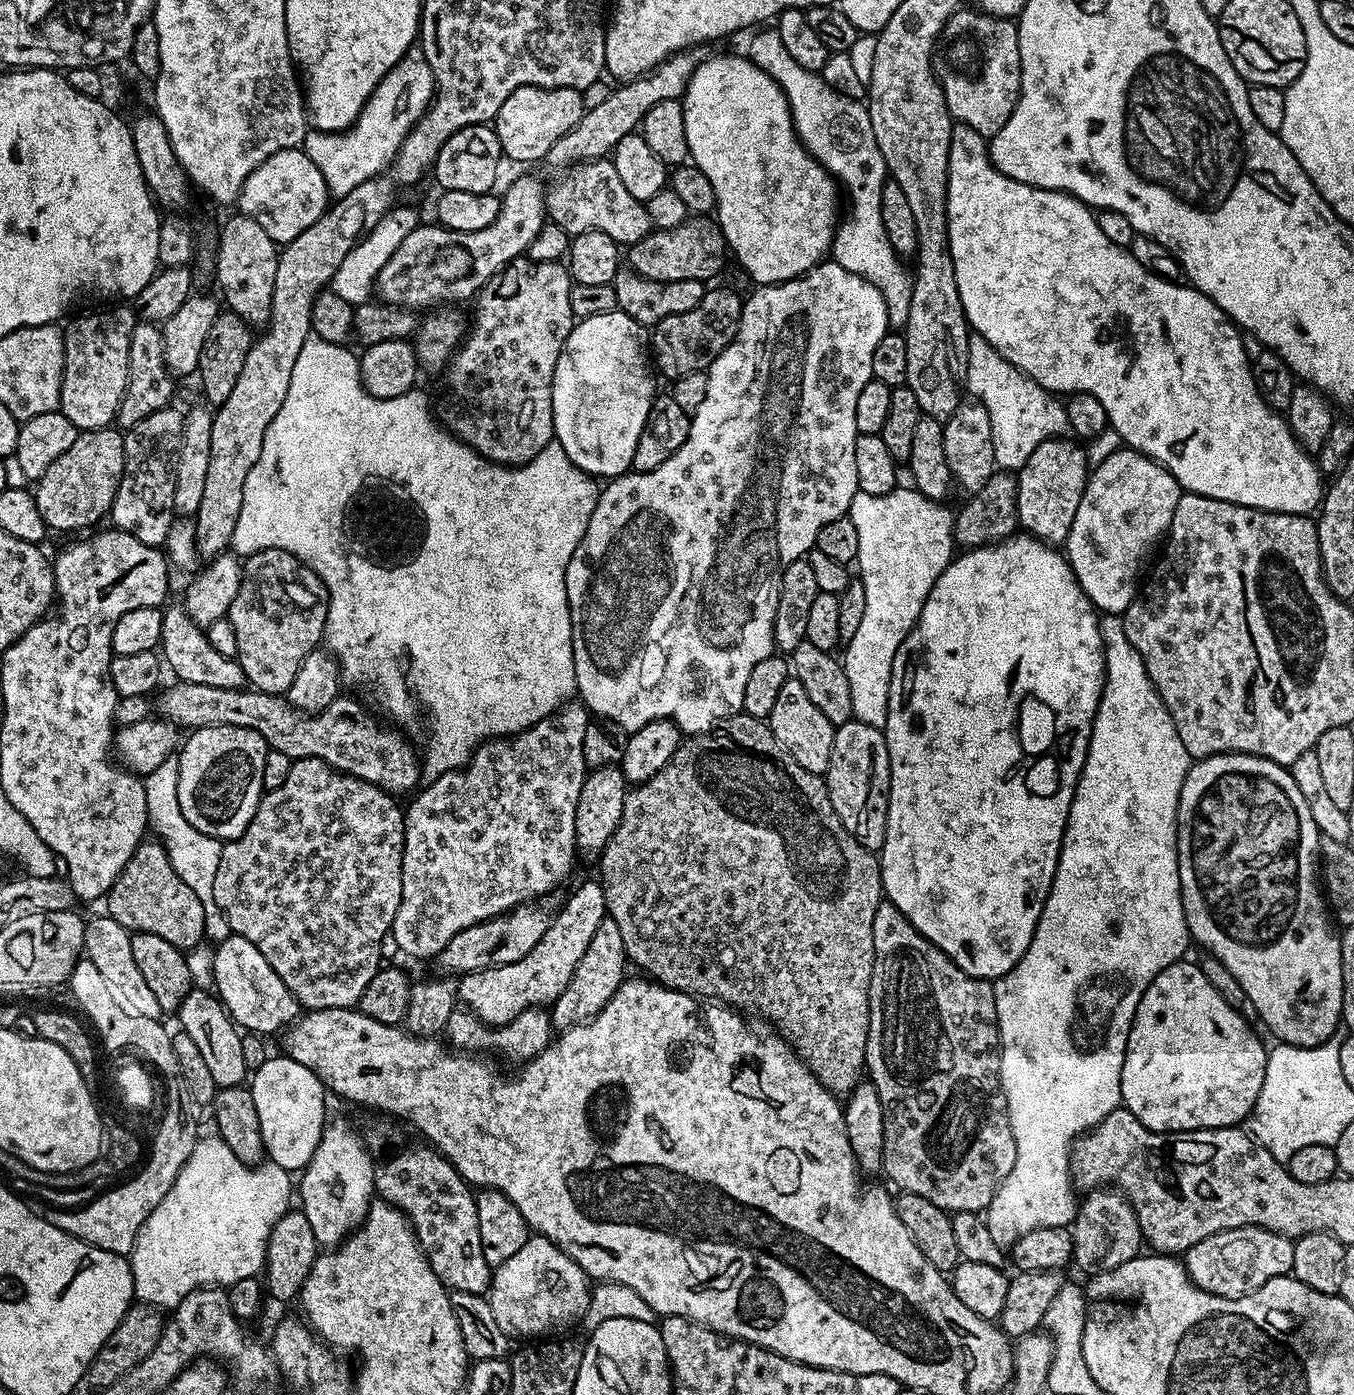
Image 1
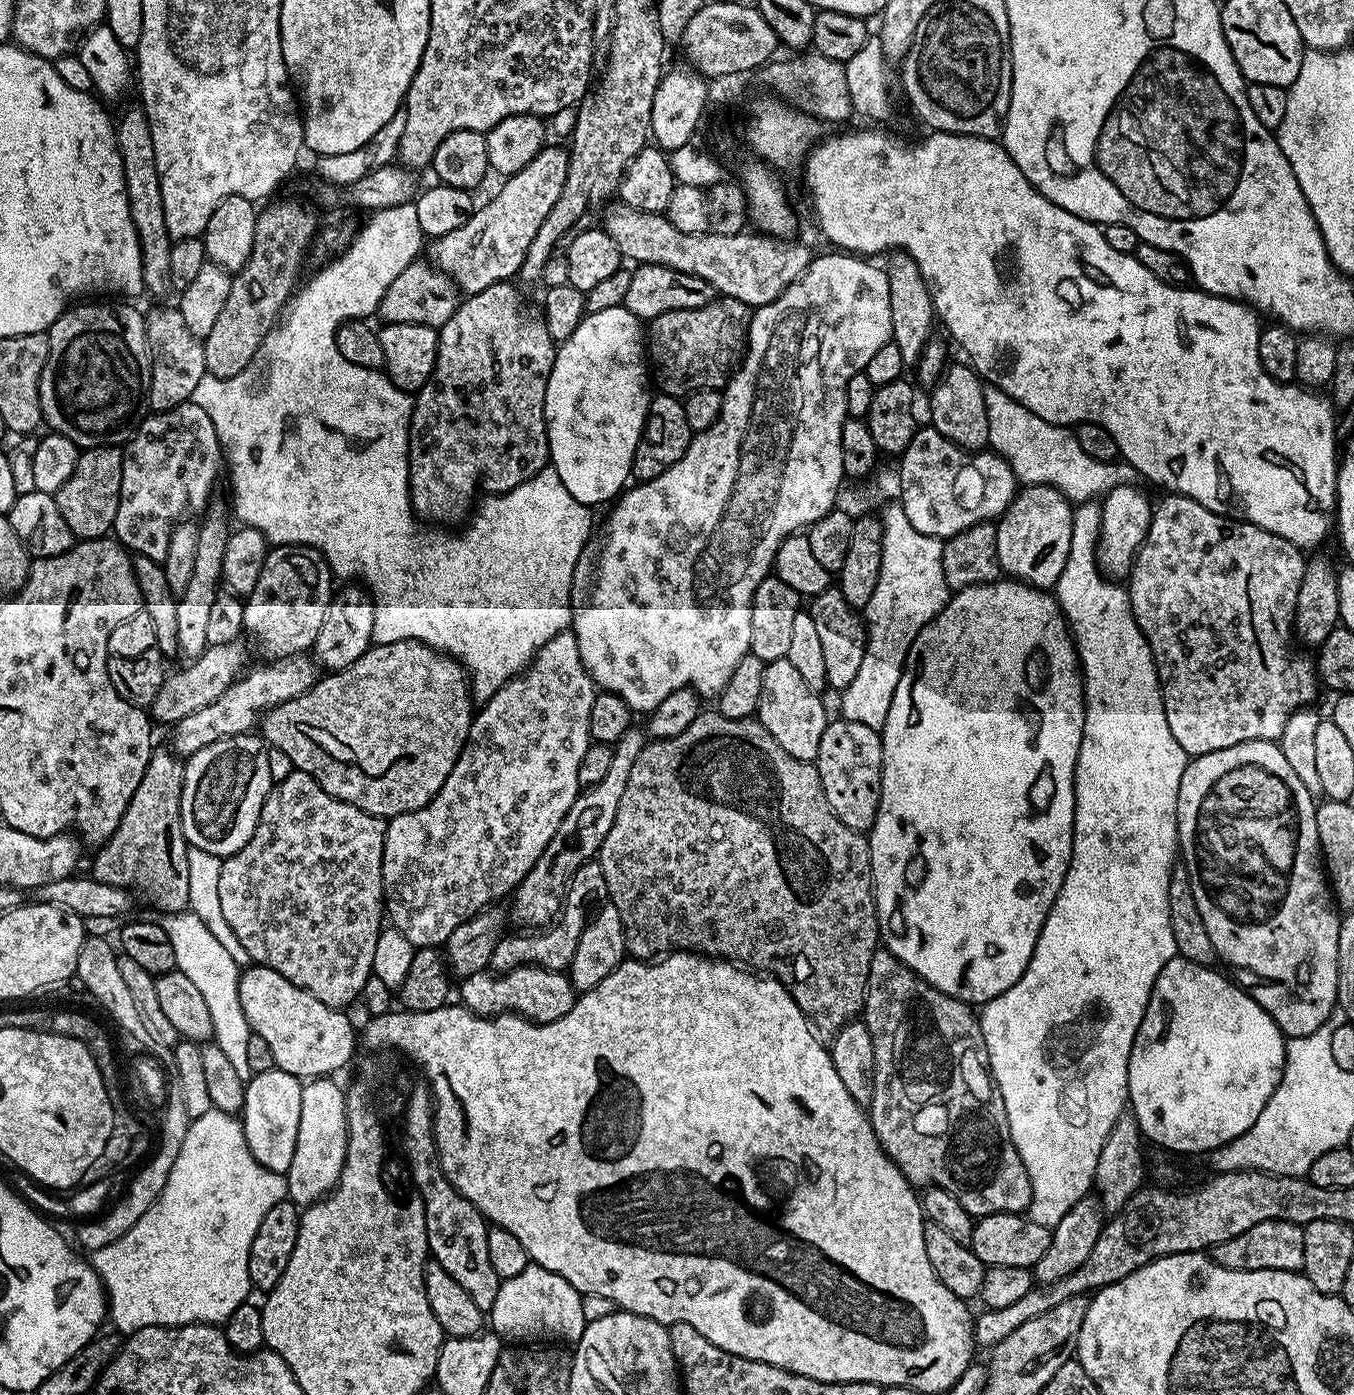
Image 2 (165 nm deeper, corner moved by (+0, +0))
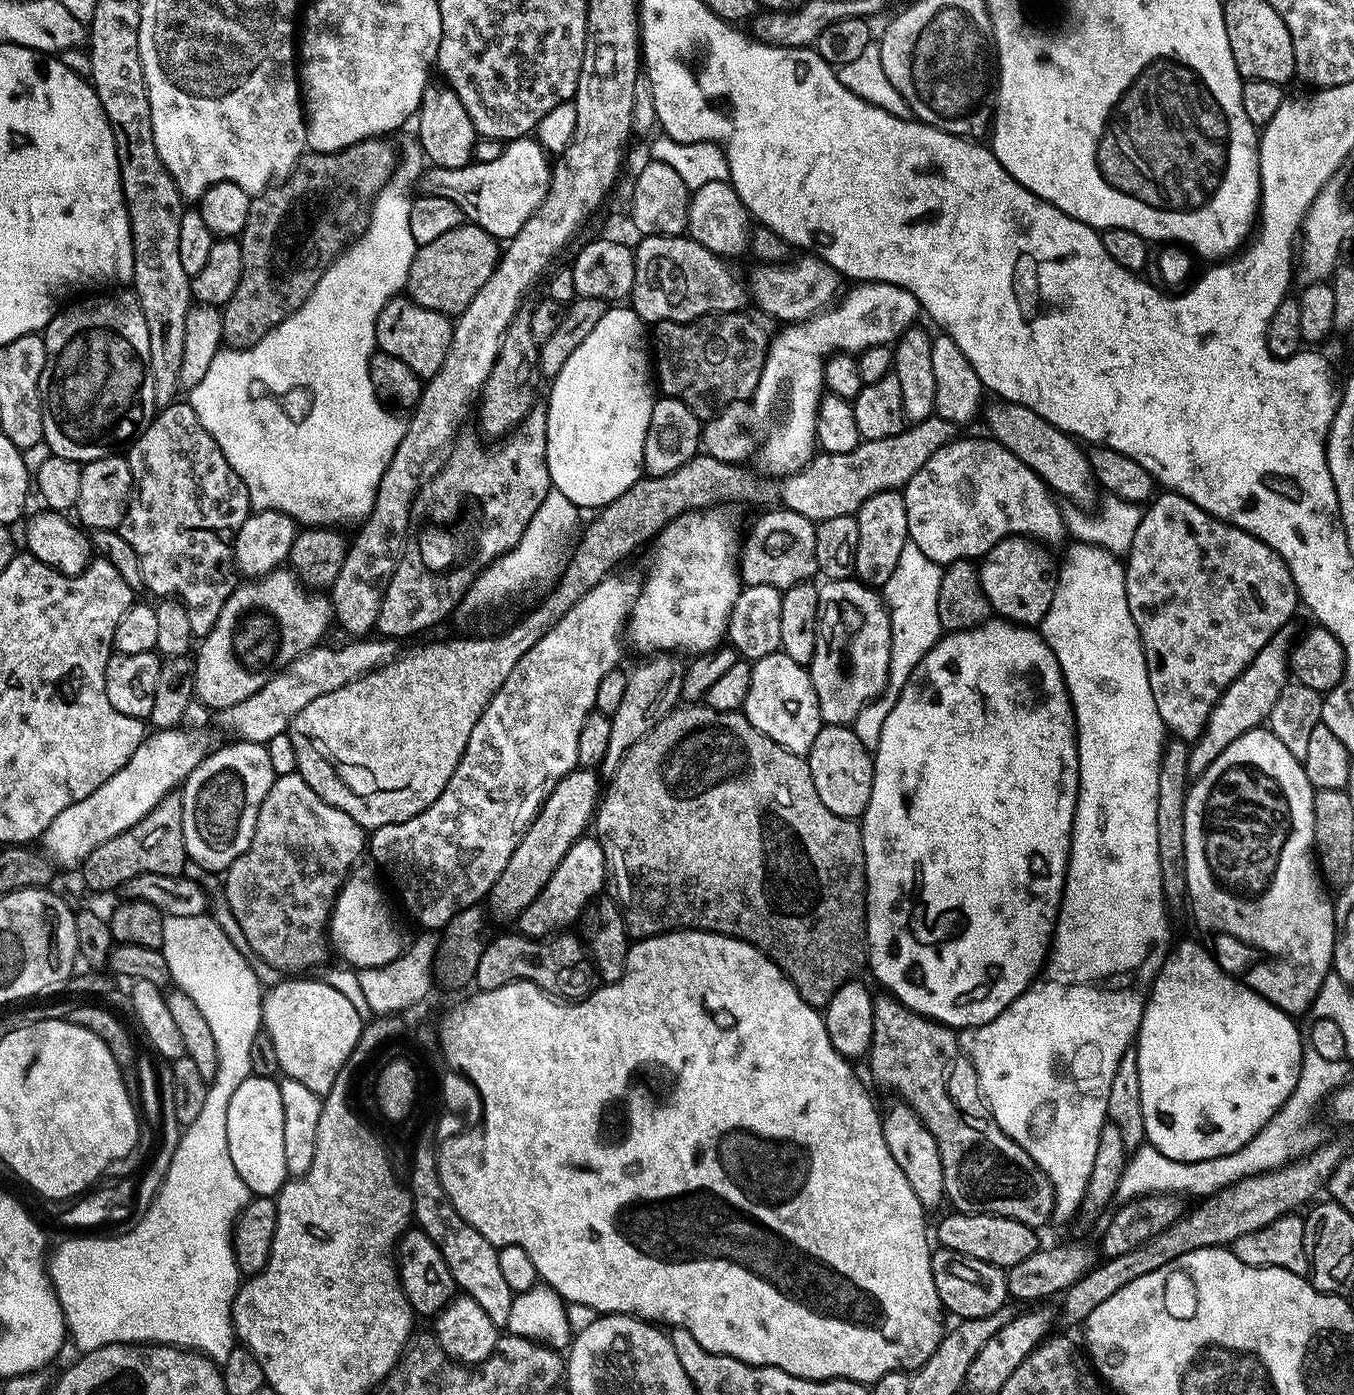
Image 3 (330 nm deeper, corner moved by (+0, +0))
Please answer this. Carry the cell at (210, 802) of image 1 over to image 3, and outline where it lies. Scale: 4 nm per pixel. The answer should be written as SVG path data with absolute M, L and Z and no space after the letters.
M237 739L236 744L209 751L208 757L194 769L182 785L182 838L187 859L208 872L223 873L250 846L258 822L258 810L275 782L267 747L249 740Z

